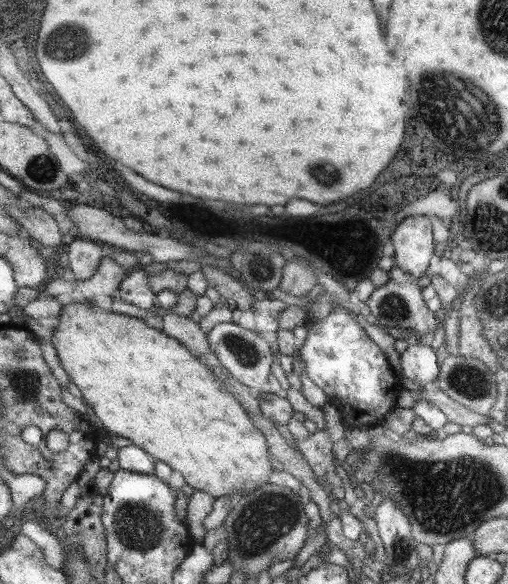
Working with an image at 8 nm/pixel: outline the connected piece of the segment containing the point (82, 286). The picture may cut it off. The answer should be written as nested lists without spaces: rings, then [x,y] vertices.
[[[106,256],[102,258],[102,264],[98,267],[98,272],[85,281],[73,281],[74,288],[82,292],[83,296],[88,300],[93,296],[116,295],[116,292],[122,282],[122,269],[120,264]]]

